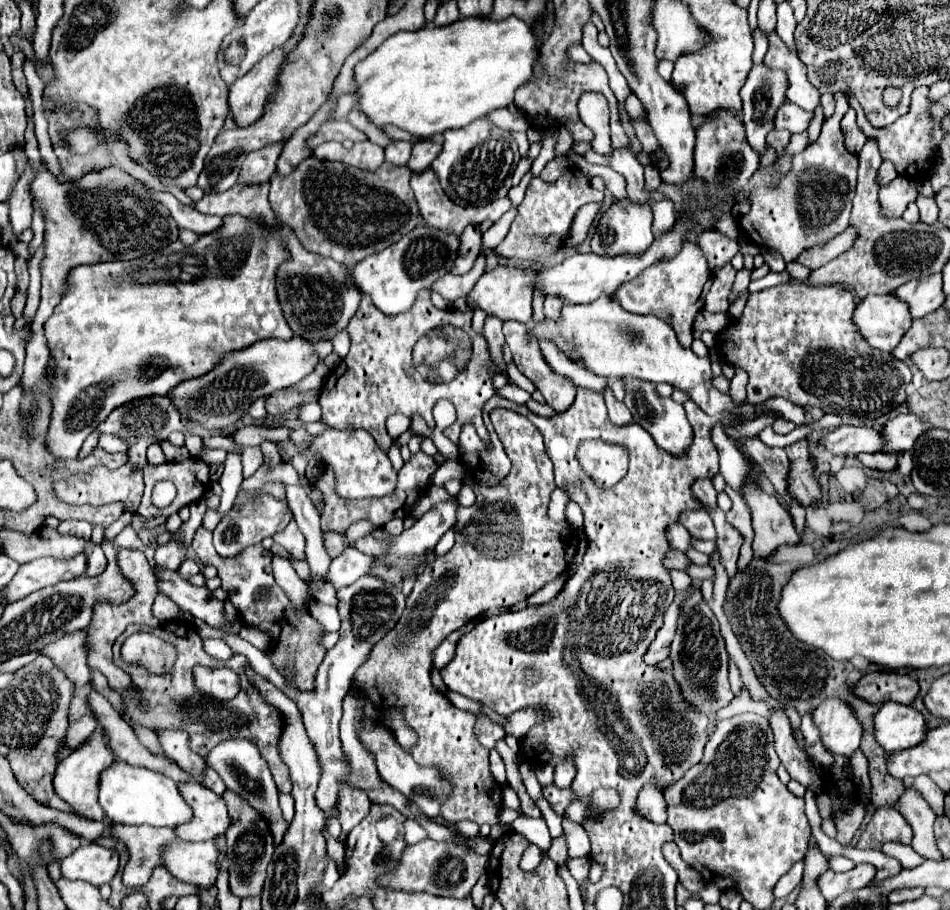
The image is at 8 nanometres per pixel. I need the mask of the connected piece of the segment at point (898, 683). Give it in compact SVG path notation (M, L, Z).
M873 672L873 674L865 674L855 684L853 692L857 698L871 704L883 704L889 700L899 704L911 704L919 692L919 684L909 674Z

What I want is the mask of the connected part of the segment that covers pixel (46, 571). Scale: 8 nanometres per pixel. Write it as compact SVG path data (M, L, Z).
M81 552L79 556L71 560L51 560L51 558L39 558L33 562L27 562L19 568L19 572L13 576L11 584L3 590L3 598L7 604L17 602L25 596L29 596L35 590L41 590L45 586L53 586L63 580L73 580L83 576L85 572L85 558L87 554Z

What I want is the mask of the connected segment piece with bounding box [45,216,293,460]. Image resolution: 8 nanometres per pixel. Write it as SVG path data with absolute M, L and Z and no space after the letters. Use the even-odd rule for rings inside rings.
M225 216L223 220L225 220L225 224L221 230L213 232L211 236L199 238L191 246L185 246L181 240L177 240L177 242L169 244L167 248L163 248L161 252L147 254L147 256L141 256L137 260L81 264L69 272L67 282L65 282L67 290L63 292L61 302L55 306L51 318L45 322L47 348L49 348L49 356L55 362L53 380L49 382L53 392L55 392L51 398L53 412L51 412L51 422L49 422L49 430L47 430L47 438L45 438L45 448L51 456L55 456L57 460L77 458L77 452L83 446L85 438L105 420L105 416L109 416L109 412L115 406L121 406L129 400L135 400L141 396L151 396L151 394L167 396L167 392L171 392L171 388L175 384L179 384L179 380L187 380L189 376L203 376L203 372L211 370L215 366L215 360L219 360L219 356L223 356L223 352L231 352L235 348L247 348L247 344L253 344L255 340L263 340L263 338L279 338L279 340L291 340L293 338L291 328L283 320L279 300L275 300L275 268L279 264L283 264L283 260L287 260L287 252L283 252L279 238L271 236L271 232L267 232L267 228L255 228L255 224L247 224L247 220L243 220L241 216ZM151 276L179 276L179 278L185 276L185 278L193 278L193 280L151 282Z

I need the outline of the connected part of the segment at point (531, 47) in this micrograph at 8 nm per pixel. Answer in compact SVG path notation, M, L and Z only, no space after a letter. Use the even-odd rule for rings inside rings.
M515 16L503 20L501 24L493 24L493 20L461 18L443 28L429 24L415 32L397 32L355 66L357 110L363 112L379 130L391 124L411 132L417 138L431 138L443 134L445 130L467 126L469 122L483 118L497 108L509 106L513 102L517 84L531 78L531 68L537 60L537 38L533 30Z

